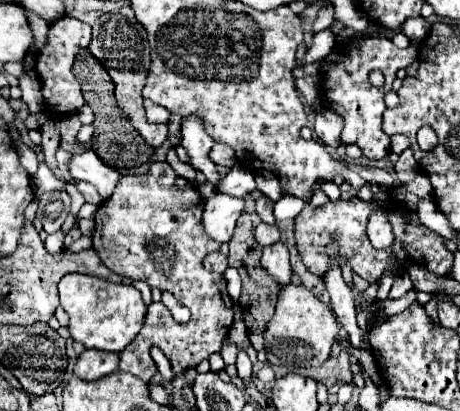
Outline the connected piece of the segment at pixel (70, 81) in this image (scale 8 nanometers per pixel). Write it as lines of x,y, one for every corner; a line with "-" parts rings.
62,16
60,20
56,20
56,22
50,24
48,42
40,50
38,62
36,62
36,72
38,72
38,76
42,80
42,96
46,100
46,114
50,118
60,118
62,114
76,114
84,106
80,82
72,74
72,64
74,64
76,54
82,48
88,48
90,40
92,40
90,26
84,24
84,22
80,22
80,20
76,20
76,18

